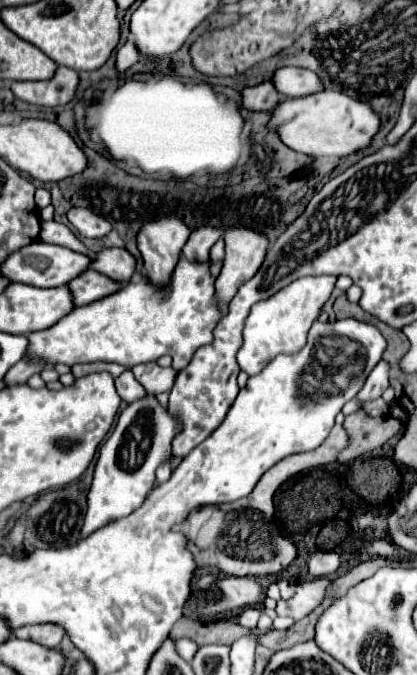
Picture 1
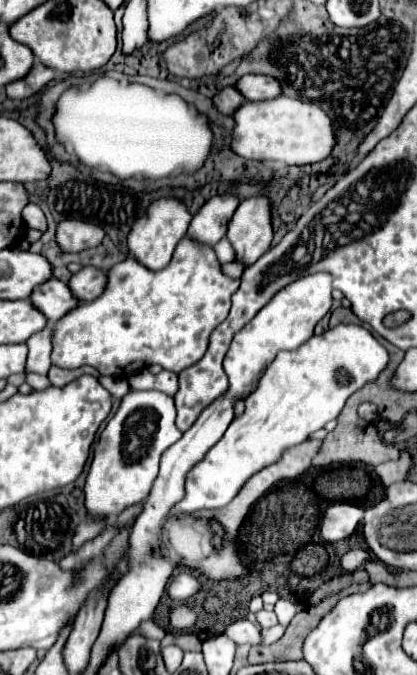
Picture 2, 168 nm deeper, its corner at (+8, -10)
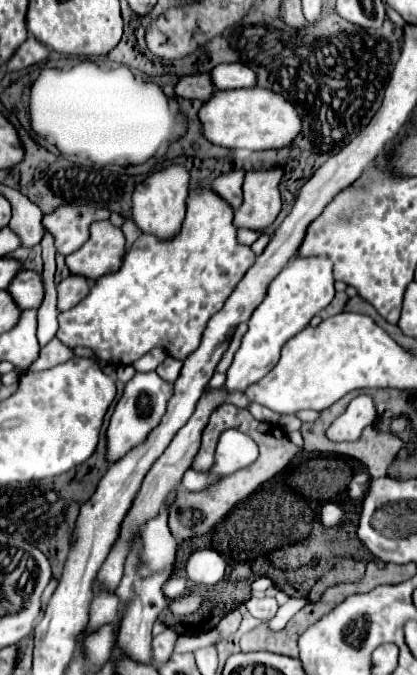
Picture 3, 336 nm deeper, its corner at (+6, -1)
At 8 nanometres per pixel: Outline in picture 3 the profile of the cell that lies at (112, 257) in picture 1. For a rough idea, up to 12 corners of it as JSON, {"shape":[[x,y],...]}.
{"shape":[[69,275],[57,285],[57,309],[75,307],[89,283]]}

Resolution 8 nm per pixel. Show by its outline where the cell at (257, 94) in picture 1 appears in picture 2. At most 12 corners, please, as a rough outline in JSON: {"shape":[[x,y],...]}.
{"shape":[[223,88],[215,98],[219,112],[233,116],[245,102],[235,88]]}

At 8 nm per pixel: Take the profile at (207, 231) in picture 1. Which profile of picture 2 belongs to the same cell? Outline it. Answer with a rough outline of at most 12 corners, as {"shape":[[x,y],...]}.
{"shape":[[213,196],[187,230],[201,246],[213,248],[225,236],[239,200]]}

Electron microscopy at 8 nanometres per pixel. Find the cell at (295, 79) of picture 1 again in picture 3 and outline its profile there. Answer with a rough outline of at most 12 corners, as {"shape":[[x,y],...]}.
{"shape":[[241,63],[217,65],[209,75],[215,89],[255,85],[255,73]]}

